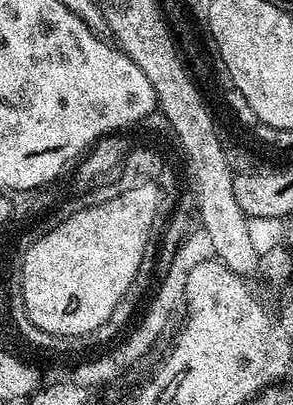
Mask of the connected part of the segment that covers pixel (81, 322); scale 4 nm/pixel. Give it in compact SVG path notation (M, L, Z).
M146 182L127 191L119 191L112 201L82 209L69 217L62 231L54 230L50 239L40 237L21 252L22 284L20 290L28 317L39 331L53 335L83 335L95 333L112 317L112 309L120 305L121 299L128 293L134 278L143 270L142 258L146 255L146 246L150 243L150 230L154 227L154 218L163 206L157 191L146 189Z

